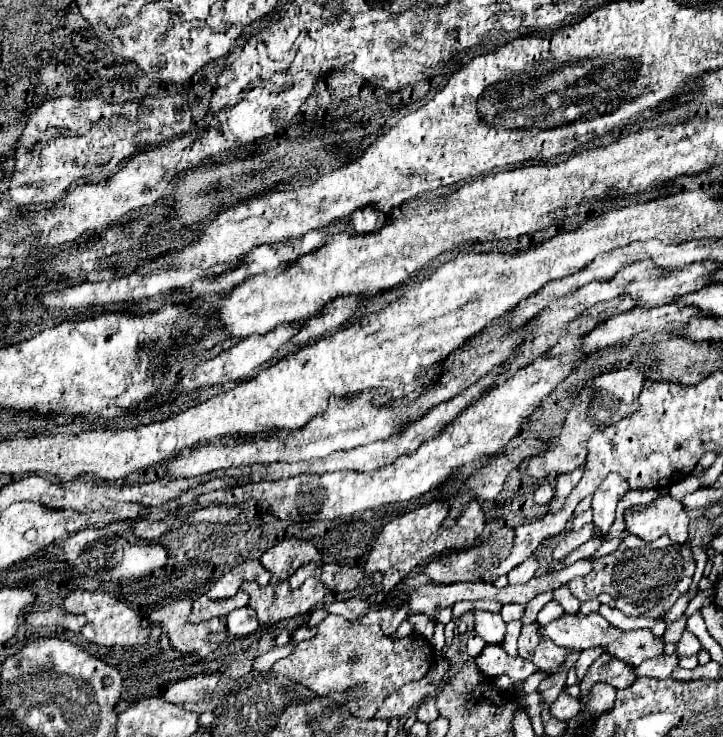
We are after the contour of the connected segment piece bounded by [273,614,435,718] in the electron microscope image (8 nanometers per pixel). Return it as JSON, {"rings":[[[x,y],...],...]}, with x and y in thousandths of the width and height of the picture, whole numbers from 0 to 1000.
{"rings":[[[455,833],[438,852],[438,860],[430,868],[414,871],[408,885],[400,893],[386,896],[378,904],[378,912],[397,917],[414,928],[419,928],[422,934],[427,934],[430,939],[436,939],[438,944],[455,944],[461,953],[474,955],[483,961],[483,966],[494,974],[516,974],[519,966],[524,963],[524,958],[530,955],[530,950],[552,936],[555,931],[582,923],[591,909],[596,906],[596,901],[602,898],[599,890],[599,879],[596,874],[580,863],[580,860],[568,860],[552,868],[544,868],[538,863],[533,863],[524,852],[524,847],[499,847],[499,844],[483,844],[474,841],[472,836],[461,836]]]}

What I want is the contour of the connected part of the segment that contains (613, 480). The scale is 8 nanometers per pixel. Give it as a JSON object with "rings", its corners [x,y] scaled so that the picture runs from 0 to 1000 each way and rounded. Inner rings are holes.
{"rings":[[[842,643],[820,670],[820,711],[840,722],[851,706],[853,681],[870,668],[867,651],[856,643]]]}

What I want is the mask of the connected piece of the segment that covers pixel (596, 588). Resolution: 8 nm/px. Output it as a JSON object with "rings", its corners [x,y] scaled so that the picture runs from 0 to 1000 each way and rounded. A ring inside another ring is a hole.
{"rings":[[[870,725],[859,733],[851,749],[823,760],[815,779],[793,784],[784,795],[790,806],[804,817],[820,814],[828,806],[845,806],[859,830],[873,836],[911,839],[934,820],[942,806],[953,801],[959,776],[961,760],[950,738],[934,738],[923,727],[914,727],[903,735],[892,735]]]}

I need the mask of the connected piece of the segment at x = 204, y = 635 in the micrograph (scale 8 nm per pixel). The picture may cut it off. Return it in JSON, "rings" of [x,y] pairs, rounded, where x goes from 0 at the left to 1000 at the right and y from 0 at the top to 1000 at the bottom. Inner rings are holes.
{"rings":[[[241,814],[228,822],[212,828],[209,839],[217,847],[231,852],[234,868],[253,887],[272,887],[284,893],[289,885],[300,882],[303,874],[314,866],[311,841],[289,841],[281,847],[264,847],[260,836],[266,829],[264,814]]]}

